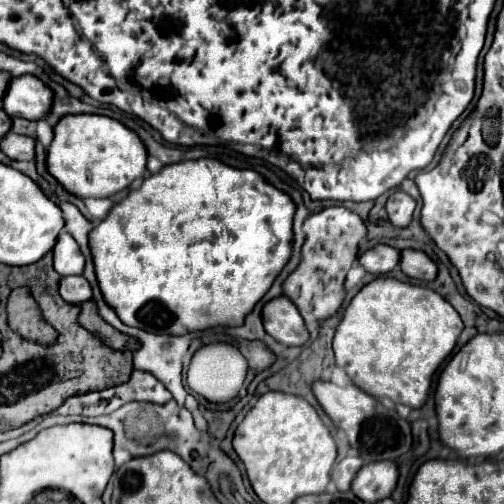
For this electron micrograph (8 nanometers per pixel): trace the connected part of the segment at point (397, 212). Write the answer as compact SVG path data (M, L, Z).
M395 191L389 201L387 201L387 213L389 213L389 221L395 225L395 227L407 227L411 217L413 217L413 211L417 207L417 201L407 195L405 191Z

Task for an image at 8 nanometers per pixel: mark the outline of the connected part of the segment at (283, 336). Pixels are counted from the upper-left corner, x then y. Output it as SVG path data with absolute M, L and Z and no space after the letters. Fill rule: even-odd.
M279 295L263 305L263 325L265 331L275 337L279 343L293 347L293 345L305 345L309 339L309 331L305 327L305 321L295 307L295 303L287 295Z

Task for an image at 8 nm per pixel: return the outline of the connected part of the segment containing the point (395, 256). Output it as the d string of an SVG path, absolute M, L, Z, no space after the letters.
M375 245L371 249L367 249L361 257L359 257L359 263L361 267L367 271L367 273L373 273L373 275L385 275L389 273L397 263L399 263L399 257L401 253L389 245Z

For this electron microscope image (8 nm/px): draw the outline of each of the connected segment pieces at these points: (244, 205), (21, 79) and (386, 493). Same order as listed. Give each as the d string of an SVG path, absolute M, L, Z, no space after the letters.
M211 157L165 165L115 203L107 217L89 233L103 299L125 325L141 327L149 333L183 335L213 325L239 327L273 285L277 277L273 273L281 273L291 259L293 213L293 201L255 171L233 169Z
M35 75L11 77L7 91L3 95L3 111L9 117L23 117L37 121L49 113L51 103L53 103L53 91L49 91L49 87Z
M381 461L381 463L367 463L363 465L353 483L351 491L365 503L375 503L381 499L391 497L399 479L399 471L395 461Z

